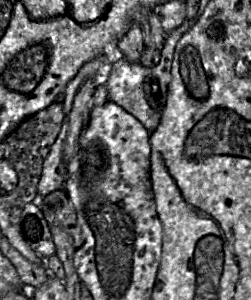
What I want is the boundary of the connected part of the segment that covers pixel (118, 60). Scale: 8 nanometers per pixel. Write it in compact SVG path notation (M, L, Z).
M198 16L185 19L180 27L170 32L165 39L162 48L160 62L153 68L142 66L140 62L131 63L114 51L107 51L109 67L107 76L104 77L108 90L109 101L112 101L134 116L149 132L152 133L158 127L167 100L168 87L171 82L171 65L174 50L182 35L187 32L198 20Z

